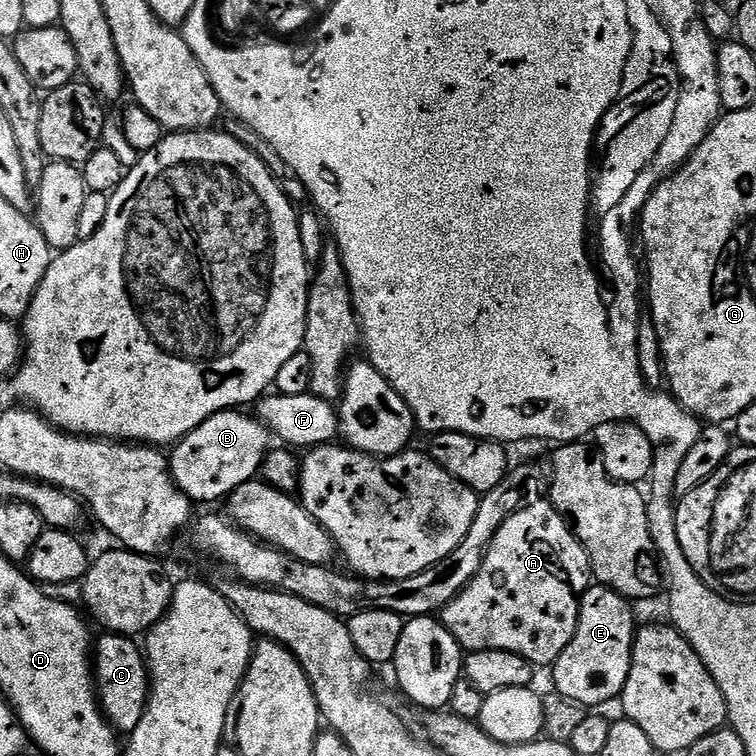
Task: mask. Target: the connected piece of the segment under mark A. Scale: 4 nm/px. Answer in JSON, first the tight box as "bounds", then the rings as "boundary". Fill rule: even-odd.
{"bounds":[438,498,592,666],"boundary":[[[541,498],[538,502],[510,514],[510,518],[506,518],[506,522],[502,522],[502,526],[498,526],[498,534],[494,534],[478,574],[474,574],[471,582],[438,613],[438,619],[460,643],[465,653],[481,652],[487,648],[490,650],[506,650],[510,654],[518,654],[522,658],[526,658],[534,666],[540,666],[540,664],[551,666],[556,663],[556,659],[560,657],[562,650],[566,650],[566,646],[570,646],[570,638],[574,638],[574,630],[578,626],[578,618],[580,617],[580,597],[588,591],[592,579],[592,563],[588,560],[588,555],[580,544],[580,539],[572,531],[571,523],[565,520],[560,515],[560,511],[547,499]]]}

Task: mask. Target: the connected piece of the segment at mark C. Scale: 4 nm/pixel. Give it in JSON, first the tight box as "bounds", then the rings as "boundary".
{"bounds":[94,634,150,734],"boundary":[[[104,634],[94,644],[94,679],[96,690],[100,698],[109,724],[120,734],[131,734],[142,722],[142,714],[148,708],[148,694],[150,691],[150,673],[145,653],[135,639]]]}

